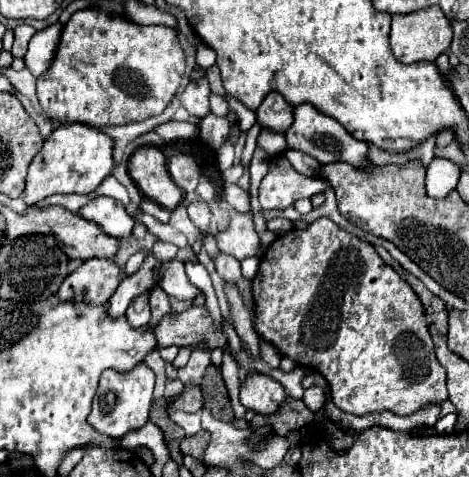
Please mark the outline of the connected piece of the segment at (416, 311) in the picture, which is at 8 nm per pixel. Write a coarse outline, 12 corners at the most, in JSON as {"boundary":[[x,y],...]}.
{"boundary":[[318,218],[252,280],[254,330],[350,414],[444,402],[422,302]]}

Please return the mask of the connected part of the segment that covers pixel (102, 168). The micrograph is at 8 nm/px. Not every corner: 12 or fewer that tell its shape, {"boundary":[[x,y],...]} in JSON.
{"boundary":[[62,124],[32,158],[24,202],[90,194],[114,170],[112,138]]}

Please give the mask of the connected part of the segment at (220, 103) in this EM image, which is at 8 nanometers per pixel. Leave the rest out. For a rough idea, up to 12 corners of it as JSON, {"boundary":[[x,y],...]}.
{"boundary":[[210,94],[210,108],[216,116],[228,114],[224,96]]}

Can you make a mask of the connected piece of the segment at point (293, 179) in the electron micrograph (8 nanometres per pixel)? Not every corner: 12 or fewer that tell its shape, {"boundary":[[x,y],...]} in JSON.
{"boundary":[[284,156],[270,162],[258,200],[284,210],[326,192],[320,176],[298,174]]}

